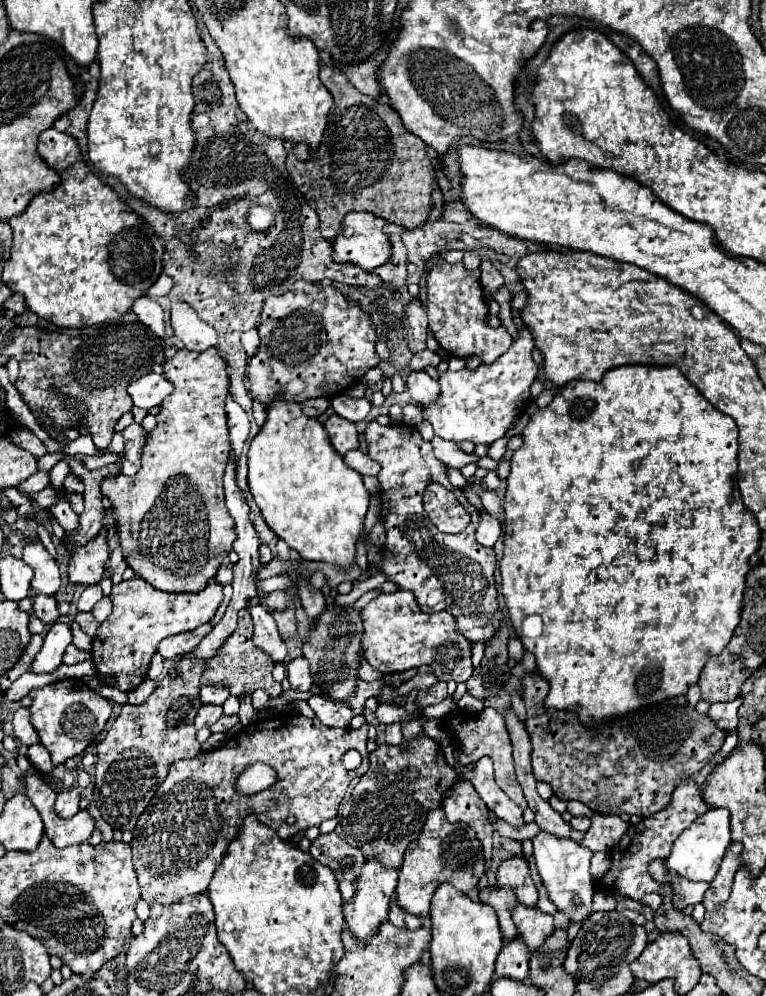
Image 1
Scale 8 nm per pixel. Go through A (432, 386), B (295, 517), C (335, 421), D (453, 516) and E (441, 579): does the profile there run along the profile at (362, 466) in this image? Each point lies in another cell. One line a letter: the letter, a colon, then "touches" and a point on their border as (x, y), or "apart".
A: apart
B: touches (351, 467)
C: touches (349, 451)
D: apart
E: touches (375, 461)

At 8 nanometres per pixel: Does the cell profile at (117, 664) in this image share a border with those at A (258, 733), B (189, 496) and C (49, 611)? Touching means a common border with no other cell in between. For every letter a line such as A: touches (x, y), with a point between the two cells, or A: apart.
A: apart
B: touches (170, 591)
C: apart

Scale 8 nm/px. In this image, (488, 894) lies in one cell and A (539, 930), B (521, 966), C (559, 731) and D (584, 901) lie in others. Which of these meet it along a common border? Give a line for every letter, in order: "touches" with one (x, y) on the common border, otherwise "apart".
A: touches (513, 920)
B: touches (510, 939)
C: apart
D: apart

